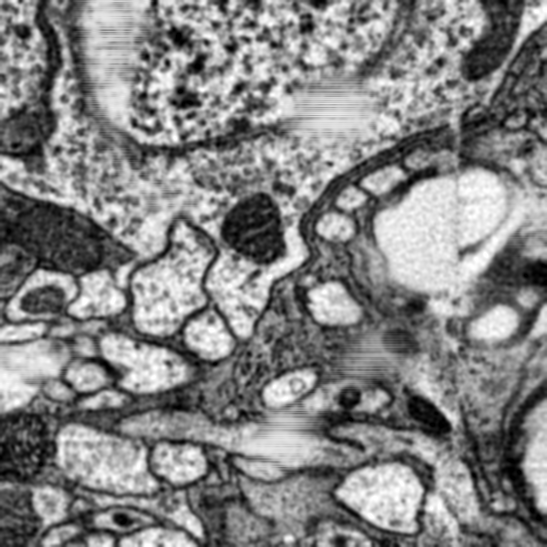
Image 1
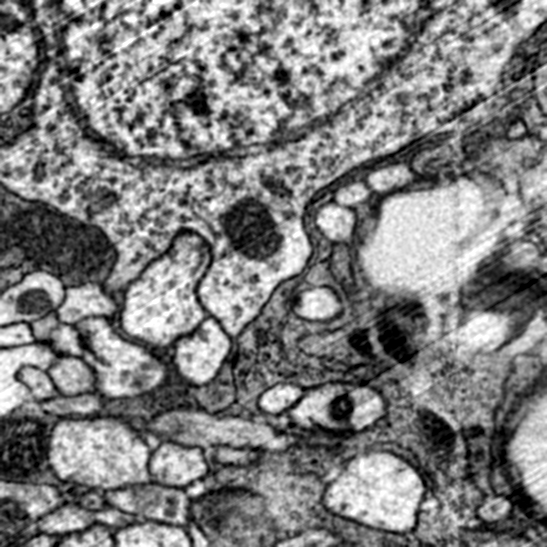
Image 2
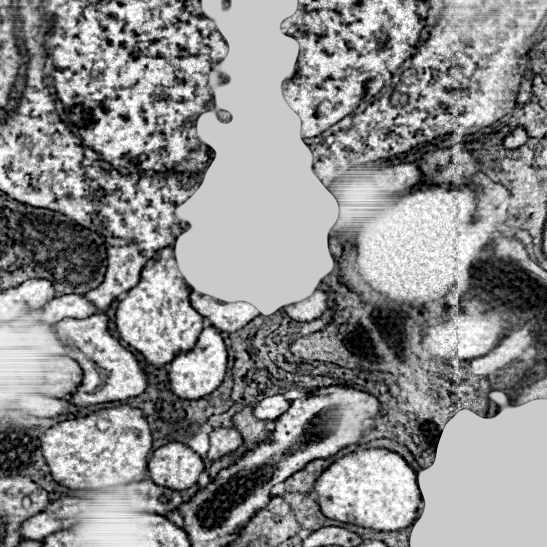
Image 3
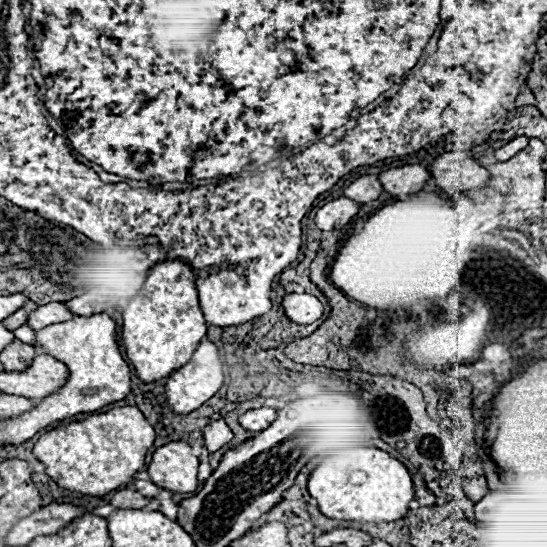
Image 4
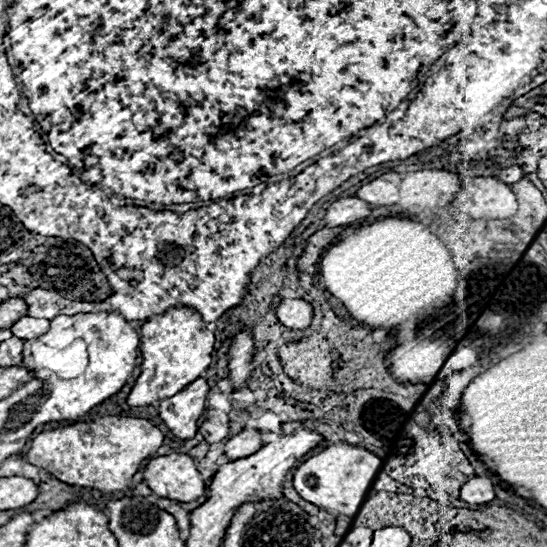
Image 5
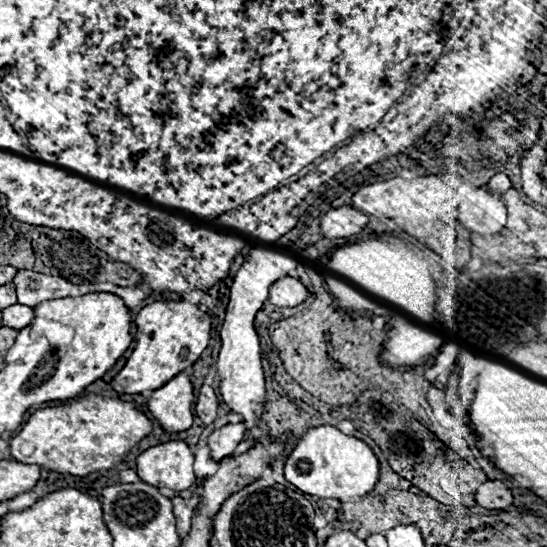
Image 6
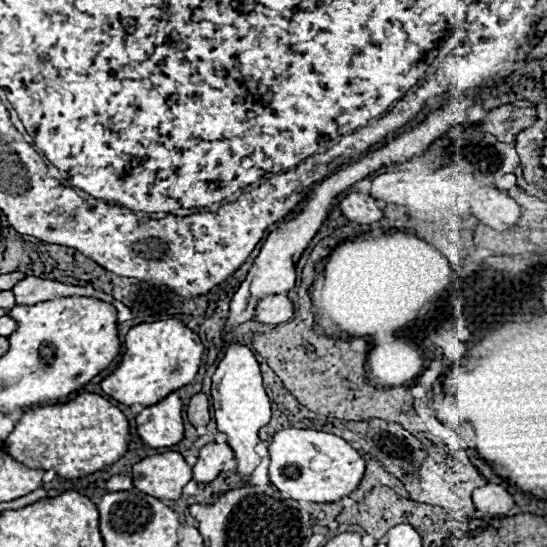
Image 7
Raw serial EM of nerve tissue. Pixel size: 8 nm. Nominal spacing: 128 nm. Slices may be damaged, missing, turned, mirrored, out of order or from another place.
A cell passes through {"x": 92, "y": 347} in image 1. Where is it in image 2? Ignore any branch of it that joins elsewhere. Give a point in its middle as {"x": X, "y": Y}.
{"x": 66, "y": 341}

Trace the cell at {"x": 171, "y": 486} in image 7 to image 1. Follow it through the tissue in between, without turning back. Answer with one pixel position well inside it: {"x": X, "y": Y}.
{"x": 180, "y": 464}

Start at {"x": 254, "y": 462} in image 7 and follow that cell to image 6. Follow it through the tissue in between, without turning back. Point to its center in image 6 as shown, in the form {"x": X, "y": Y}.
{"x": 242, "y": 383}

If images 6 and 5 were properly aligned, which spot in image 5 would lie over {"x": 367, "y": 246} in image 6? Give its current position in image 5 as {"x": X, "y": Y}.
{"x": 378, "y": 235}

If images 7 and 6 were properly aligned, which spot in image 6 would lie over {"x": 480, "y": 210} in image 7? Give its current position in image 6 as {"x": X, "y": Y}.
{"x": 475, "y": 222}

